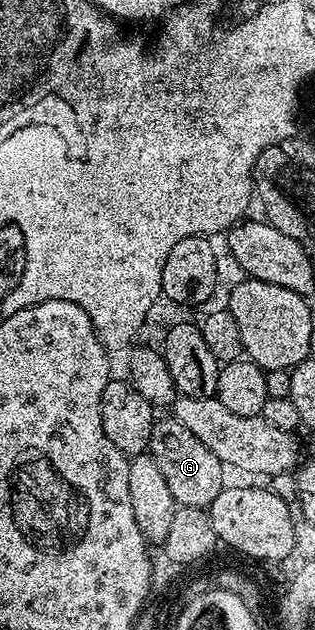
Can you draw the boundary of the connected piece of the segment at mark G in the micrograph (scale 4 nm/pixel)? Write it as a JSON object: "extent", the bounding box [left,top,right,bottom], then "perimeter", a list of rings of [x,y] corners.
{"extent":[147,419,226,509],"perimeter":[[[154,419],[147,454],[159,468],[159,474],[163,474],[171,498],[175,498],[182,508],[208,509],[226,483],[226,469],[221,460],[215,458],[215,454],[211,454],[211,450],[207,450],[207,446],[203,446],[203,442],[199,442],[199,438],[195,438],[195,434],[191,434],[191,430],[187,430],[187,426],[178,420]]]}

